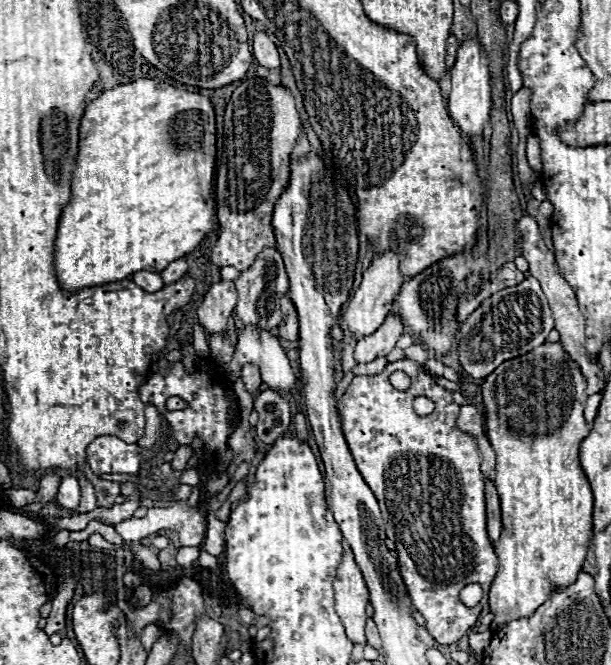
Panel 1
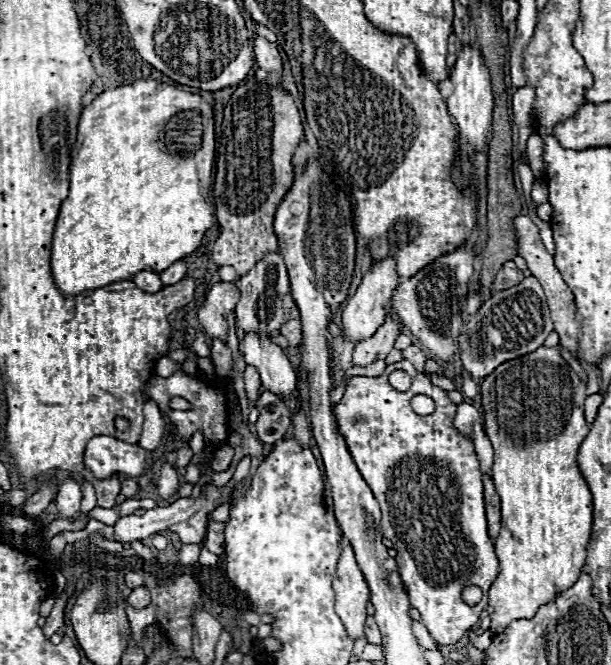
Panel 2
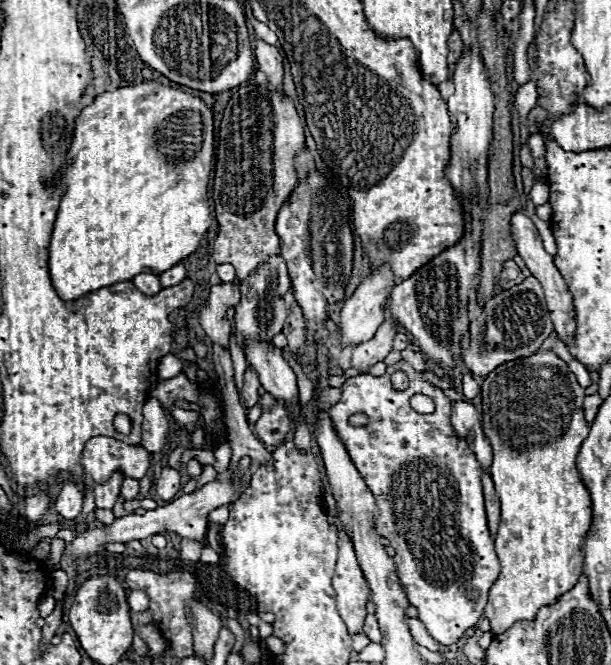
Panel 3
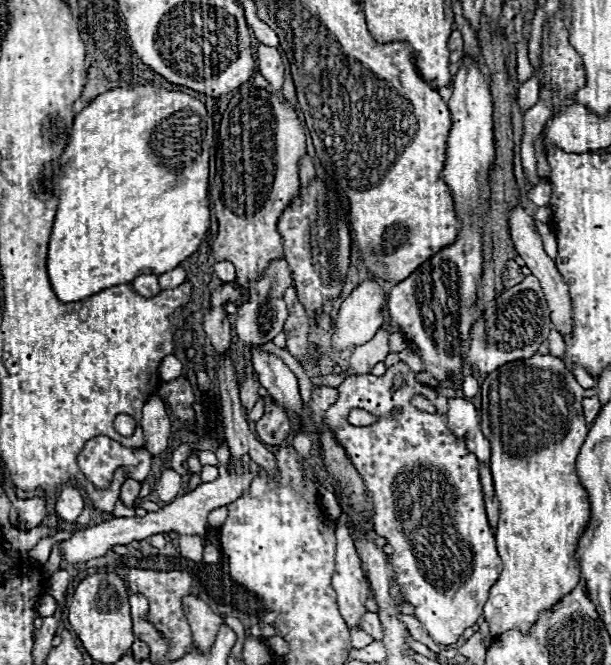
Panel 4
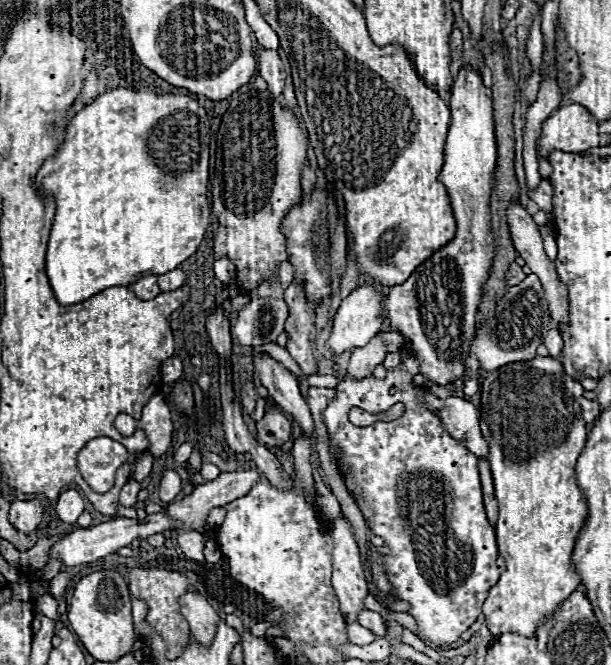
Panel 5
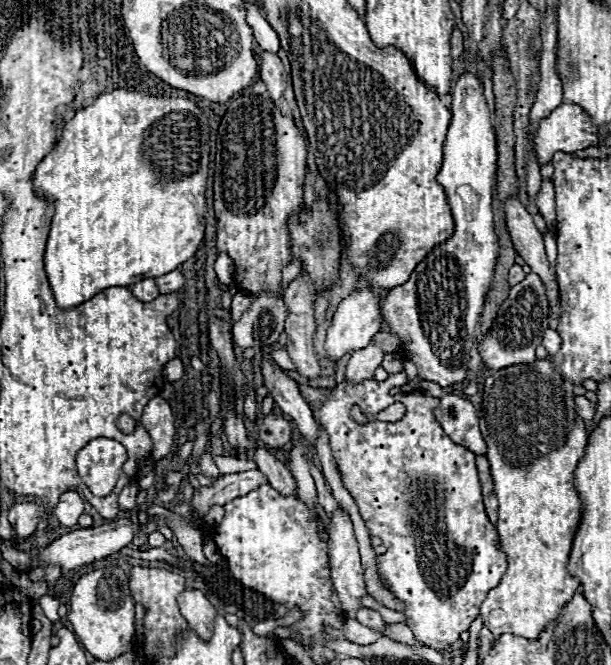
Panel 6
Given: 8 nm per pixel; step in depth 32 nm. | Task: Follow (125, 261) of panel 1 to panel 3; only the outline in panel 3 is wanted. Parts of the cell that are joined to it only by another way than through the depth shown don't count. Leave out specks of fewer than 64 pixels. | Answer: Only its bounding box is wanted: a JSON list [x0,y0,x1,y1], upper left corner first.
[48,82,214,302]

